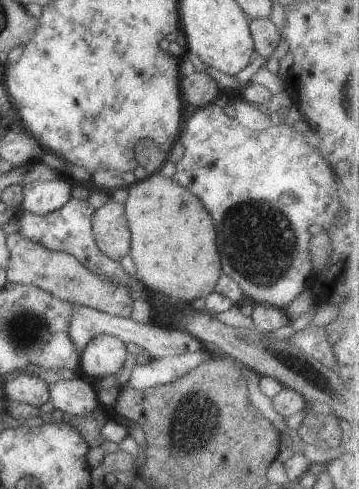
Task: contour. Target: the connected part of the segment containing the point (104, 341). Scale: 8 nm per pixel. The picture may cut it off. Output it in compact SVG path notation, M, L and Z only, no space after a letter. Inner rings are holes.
M107 334L95 335L80 354L79 368L89 378L105 378L120 372L127 355L125 343L119 338Z

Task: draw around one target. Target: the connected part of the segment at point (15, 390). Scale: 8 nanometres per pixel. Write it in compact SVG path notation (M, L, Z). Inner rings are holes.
M14 375L11 377L13 380L2 383L2 389L4 390L4 399L13 400L21 404L27 404L29 406L39 407L49 400L49 387L48 384L41 380L36 375Z

